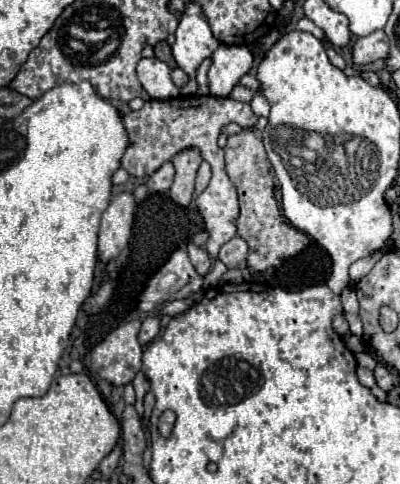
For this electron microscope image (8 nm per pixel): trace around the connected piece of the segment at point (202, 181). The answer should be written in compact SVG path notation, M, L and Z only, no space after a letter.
M202 162L200 168L198 168L196 180L195 180L195 195L200 195L200 192L204 191L206 184L210 182L210 164L208 162Z

